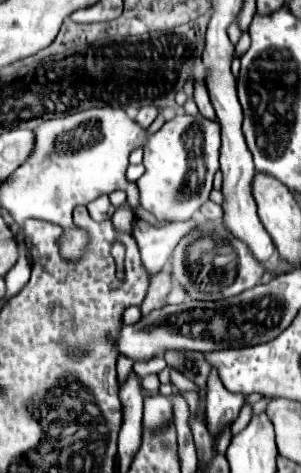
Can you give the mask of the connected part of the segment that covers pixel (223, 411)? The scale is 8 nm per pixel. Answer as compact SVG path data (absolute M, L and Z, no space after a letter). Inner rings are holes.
M212 368L206 384L206 416L210 432L220 434L224 426L232 424L238 418L242 404L244 396L228 392L224 384L220 384L220 376L216 376L216 368Z

